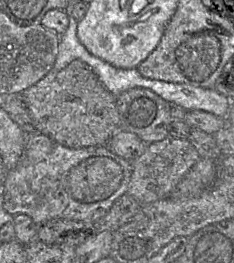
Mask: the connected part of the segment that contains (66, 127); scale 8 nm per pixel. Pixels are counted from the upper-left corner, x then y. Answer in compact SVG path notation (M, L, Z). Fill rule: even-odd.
M74 60L60 71L45 77L21 93L34 129L68 148L108 146L119 129L116 97L103 85L92 68Z

